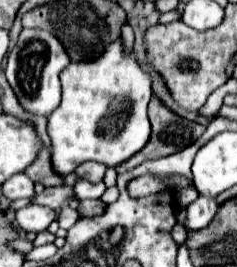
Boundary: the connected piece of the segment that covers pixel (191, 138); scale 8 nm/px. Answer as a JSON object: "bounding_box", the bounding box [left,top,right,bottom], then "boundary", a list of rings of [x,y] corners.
{"bounding_box":[116,97,206,173],"boundary":[[[152,97],[152,101],[150,101],[148,117],[152,123],[152,137],[150,137],[148,145],[138,155],[134,155],[126,163],[118,165],[116,167],[118,173],[130,171],[136,165],[140,165],[142,161],[160,159],[160,157],[176,153],[176,151],[192,145],[206,129],[200,123],[192,123],[192,121],[182,119],[176,113],[168,111],[156,97]]]}

